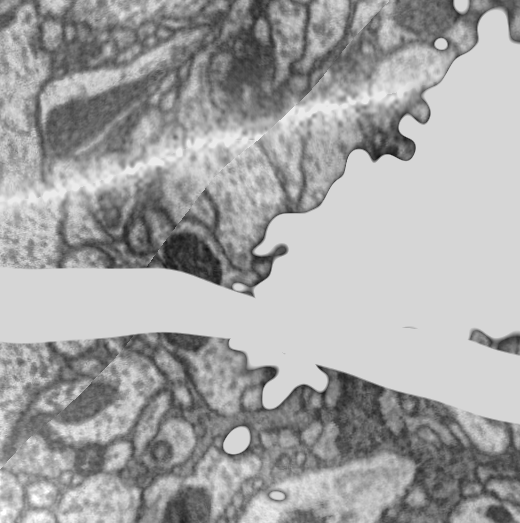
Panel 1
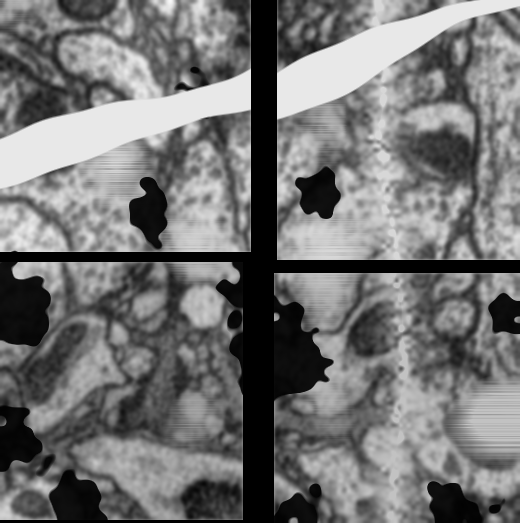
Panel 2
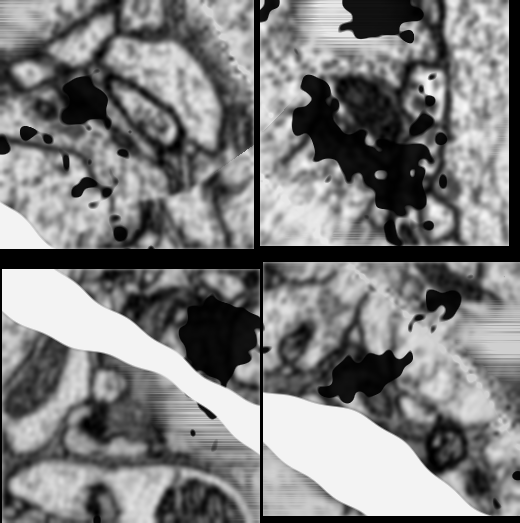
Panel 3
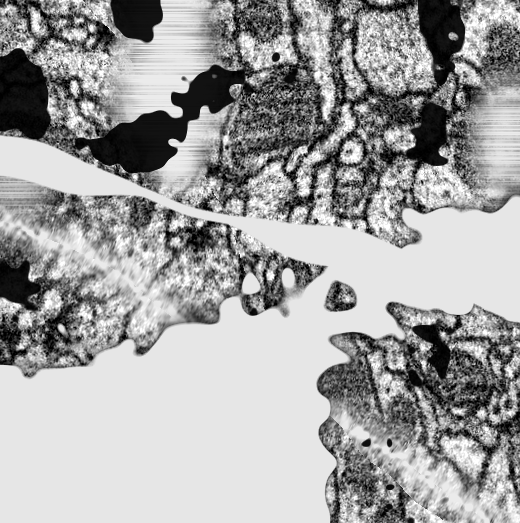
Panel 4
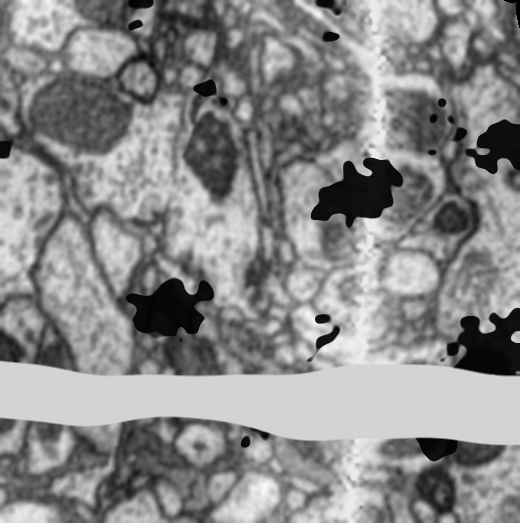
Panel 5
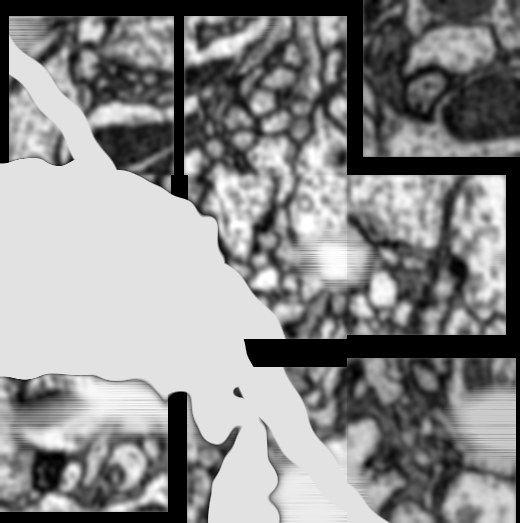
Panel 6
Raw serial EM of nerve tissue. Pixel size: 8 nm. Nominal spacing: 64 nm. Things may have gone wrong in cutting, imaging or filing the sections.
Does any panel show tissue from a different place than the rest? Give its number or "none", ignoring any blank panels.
4

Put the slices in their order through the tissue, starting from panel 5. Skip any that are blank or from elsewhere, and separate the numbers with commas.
5, 6, 1, 2, 3

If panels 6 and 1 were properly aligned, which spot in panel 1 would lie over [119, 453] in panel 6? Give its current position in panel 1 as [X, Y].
[165, 432]

